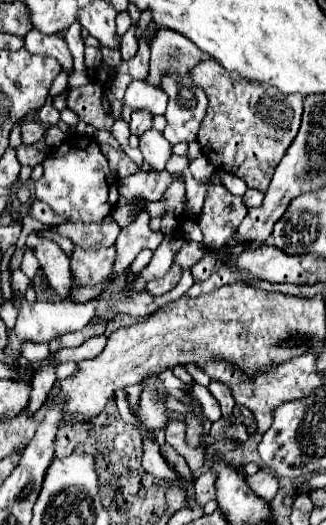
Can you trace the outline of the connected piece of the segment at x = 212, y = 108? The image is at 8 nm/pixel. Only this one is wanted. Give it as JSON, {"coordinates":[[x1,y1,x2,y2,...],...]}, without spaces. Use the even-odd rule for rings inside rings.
{"coordinates":[[207,56,191,72,193,84,205,90,209,108,199,128,197,142,203,156,219,170,239,176,249,188,267,190,271,176,297,136,303,112,303,96,281,94,269,84,245,84,231,72,225,72,217,60]]}

